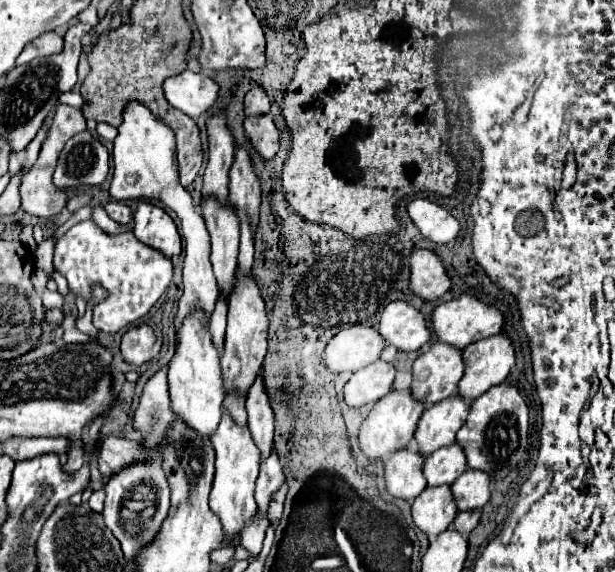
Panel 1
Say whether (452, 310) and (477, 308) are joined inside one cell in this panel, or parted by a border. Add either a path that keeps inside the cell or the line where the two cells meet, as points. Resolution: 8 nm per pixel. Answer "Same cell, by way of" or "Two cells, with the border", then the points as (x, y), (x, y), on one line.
Same cell, by way of (463, 313)

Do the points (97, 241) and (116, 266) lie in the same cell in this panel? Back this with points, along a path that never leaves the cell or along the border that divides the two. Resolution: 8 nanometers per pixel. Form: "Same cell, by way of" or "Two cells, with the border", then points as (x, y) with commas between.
Same cell, by way of (111, 252)

